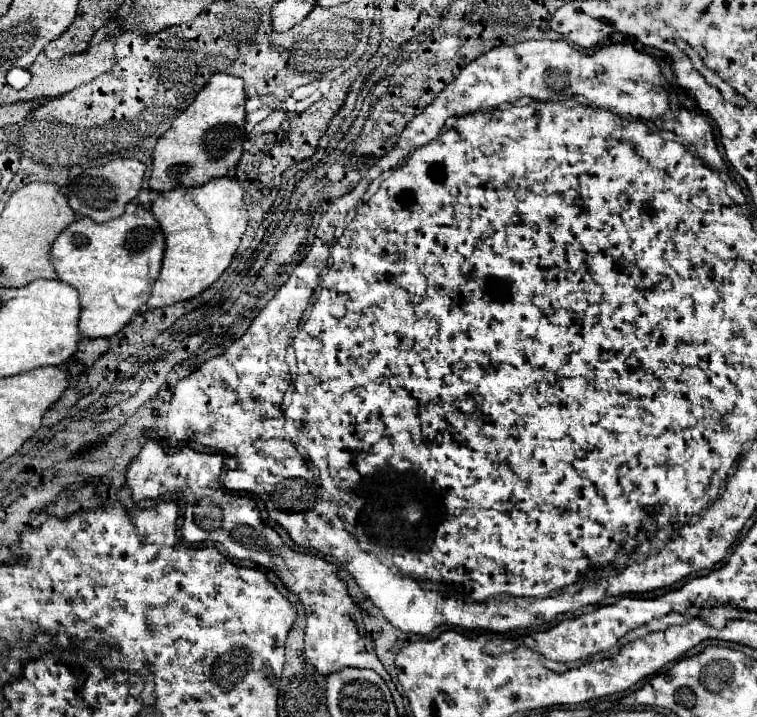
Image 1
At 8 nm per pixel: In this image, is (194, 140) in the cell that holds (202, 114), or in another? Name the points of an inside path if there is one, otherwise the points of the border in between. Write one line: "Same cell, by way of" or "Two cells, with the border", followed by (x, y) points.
Same cell, by way of (194, 127)

